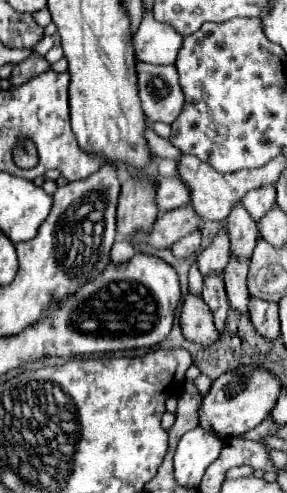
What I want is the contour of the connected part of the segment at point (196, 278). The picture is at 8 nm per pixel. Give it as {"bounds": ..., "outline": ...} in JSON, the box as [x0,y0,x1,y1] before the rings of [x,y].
{"bounds":[188,260,202,294],"outline":[[[194,260],[192,266],[190,266],[190,272],[188,272],[188,288],[192,294],[200,294],[202,292],[202,274],[198,270],[198,262]]]}

